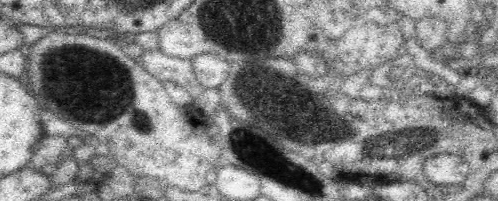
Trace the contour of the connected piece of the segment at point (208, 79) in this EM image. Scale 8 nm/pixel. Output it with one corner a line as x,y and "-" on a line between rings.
206,52
190,58
196,81
205,89
216,88
226,80
230,62
217,54

